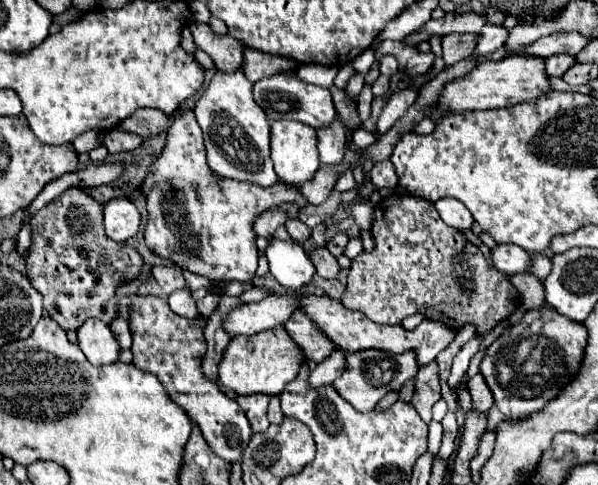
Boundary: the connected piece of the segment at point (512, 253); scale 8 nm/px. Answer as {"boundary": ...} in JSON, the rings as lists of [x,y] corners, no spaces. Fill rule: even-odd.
{"boundary":[[[498,245],[492,251],[492,261],[498,271],[508,273],[508,275],[530,273],[530,267],[532,267],[530,255],[522,247],[516,247],[516,245]]]}

